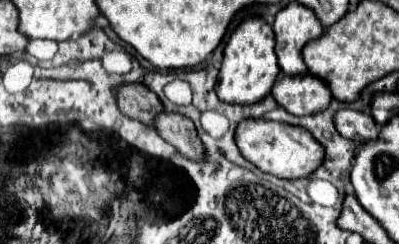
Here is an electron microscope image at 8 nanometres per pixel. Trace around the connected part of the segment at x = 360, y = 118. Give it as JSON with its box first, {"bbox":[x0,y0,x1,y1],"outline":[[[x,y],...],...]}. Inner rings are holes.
{"bbox":[334,108,378,140],"outline":[[[350,108],[338,110],[334,114],[334,126],[338,130],[338,134],[342,134],[344,138],[352,138],[352,140],[376,140],[378,138],[378,124],[374,122],[374,118],[370,114],[364,112],[356,112]]]}

